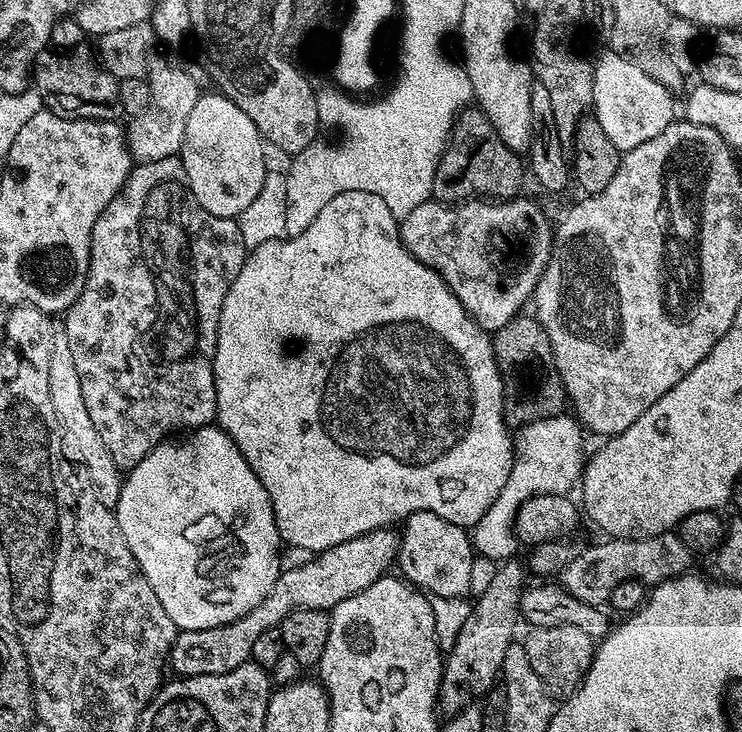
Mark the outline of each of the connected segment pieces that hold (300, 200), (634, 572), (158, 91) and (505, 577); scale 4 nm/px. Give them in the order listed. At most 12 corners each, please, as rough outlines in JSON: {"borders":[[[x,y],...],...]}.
{"borders":[[[402,32],[396,85],[286,168],[285,237],[346,190],[429,203],[473,103],[456,32]],[[679,535],[608,538],[577,551],[562,587],[603,605],[627,580],[687,573]],[[148,57],[148,111],[130,151],[140,162],[179,153],[202,92],[186,69]],[[523,561],[502,562],[447,651],[439,705],[488,691],[520,622]]]}

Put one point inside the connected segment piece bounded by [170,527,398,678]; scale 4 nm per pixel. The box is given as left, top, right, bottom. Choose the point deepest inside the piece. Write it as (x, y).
(332, 576)

